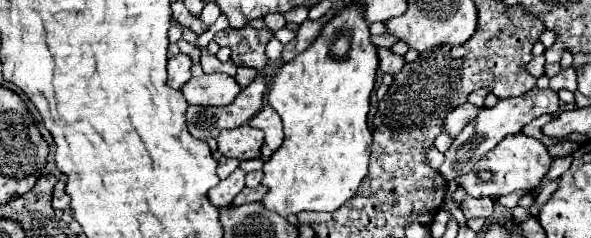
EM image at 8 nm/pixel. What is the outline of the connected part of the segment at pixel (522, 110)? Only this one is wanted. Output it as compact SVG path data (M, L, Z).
M530 89L528 93L520 95L520 97L508 97L508 99L500 99L492 109L484 109L480 111L480 115L468 123L462 133L454 139L452 147L444 153L446 159L440 167L440 175L444 179L456 179L460 175L466 175L472 171L472 167L490 151L494 149L506 135L514 135L518 133L526 123L530 123L532 119L540 117L540 115L554 115L560 109L560 99L552 89Z

